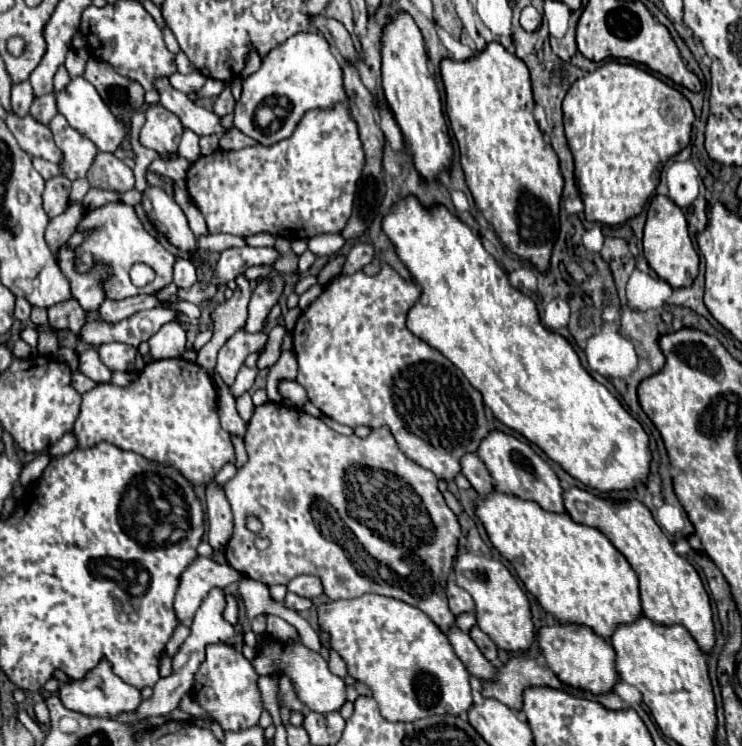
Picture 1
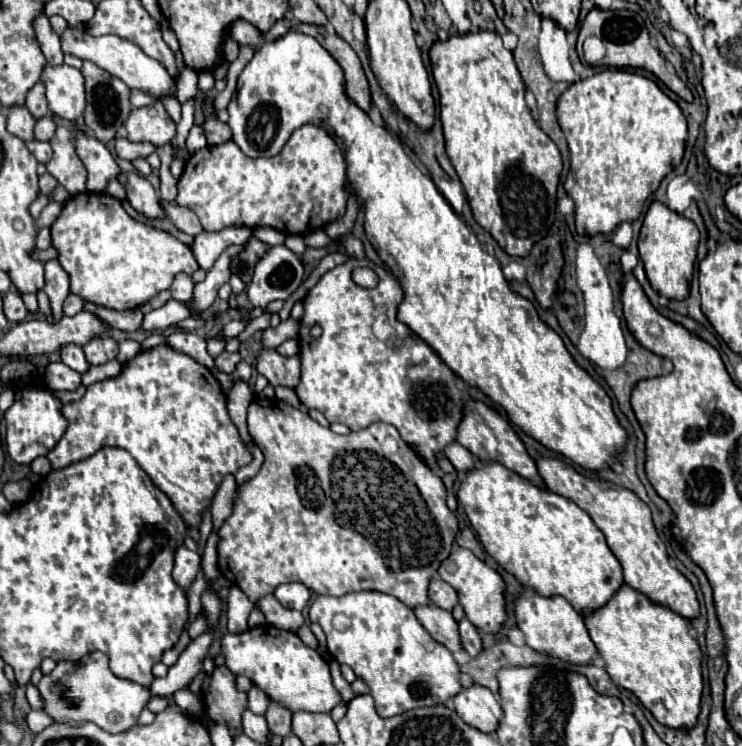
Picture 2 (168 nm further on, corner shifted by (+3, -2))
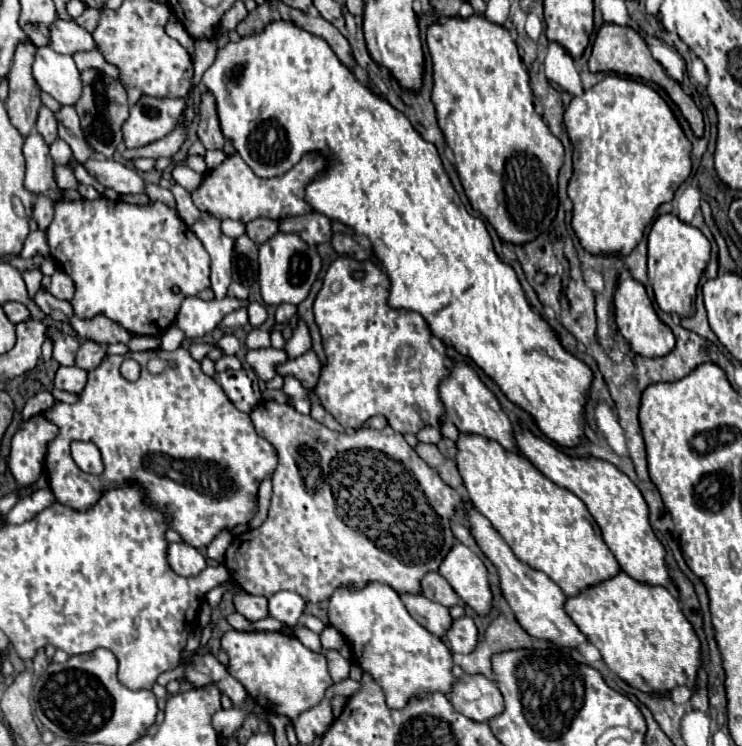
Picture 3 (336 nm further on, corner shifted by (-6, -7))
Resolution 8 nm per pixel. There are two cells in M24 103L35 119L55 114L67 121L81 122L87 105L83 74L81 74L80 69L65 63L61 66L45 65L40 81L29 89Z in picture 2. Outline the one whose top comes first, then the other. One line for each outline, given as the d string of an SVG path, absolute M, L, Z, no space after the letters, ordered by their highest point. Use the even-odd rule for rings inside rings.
M61 64L45 65L41 79L51 114L67 121L81 122L87 105L85 83L80 69Z
M38 81L31 89L29 89L27 96L25 97L25 106L31 111L31 114L35 119L51 114L45 92L46 89L43 85L43 81Z

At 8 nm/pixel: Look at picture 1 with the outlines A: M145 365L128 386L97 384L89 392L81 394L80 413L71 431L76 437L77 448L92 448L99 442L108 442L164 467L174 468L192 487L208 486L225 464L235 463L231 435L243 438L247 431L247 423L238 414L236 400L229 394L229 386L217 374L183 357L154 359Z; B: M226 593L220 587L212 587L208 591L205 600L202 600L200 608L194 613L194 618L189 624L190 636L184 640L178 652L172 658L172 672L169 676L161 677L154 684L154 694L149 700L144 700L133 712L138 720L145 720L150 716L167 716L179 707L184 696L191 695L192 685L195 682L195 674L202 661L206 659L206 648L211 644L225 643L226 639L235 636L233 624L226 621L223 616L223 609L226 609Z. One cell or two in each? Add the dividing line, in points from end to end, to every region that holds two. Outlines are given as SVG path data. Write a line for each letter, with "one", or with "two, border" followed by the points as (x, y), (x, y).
A: two, border (213, 373), (212, 379), (218, 394), (216, 400), (219, 424), (230, 435)
B: one

